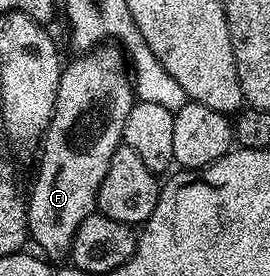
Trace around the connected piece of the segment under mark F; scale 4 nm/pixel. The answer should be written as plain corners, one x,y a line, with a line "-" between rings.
102,43
76,58
62,67
55,110
40,149
37,181
27,192
29,236
49,258
68,257
75,230
83,218
97,212
97,191
103,174
107,174
111,154
122,147
123,122
127,122
135,103
127,56
116,43

